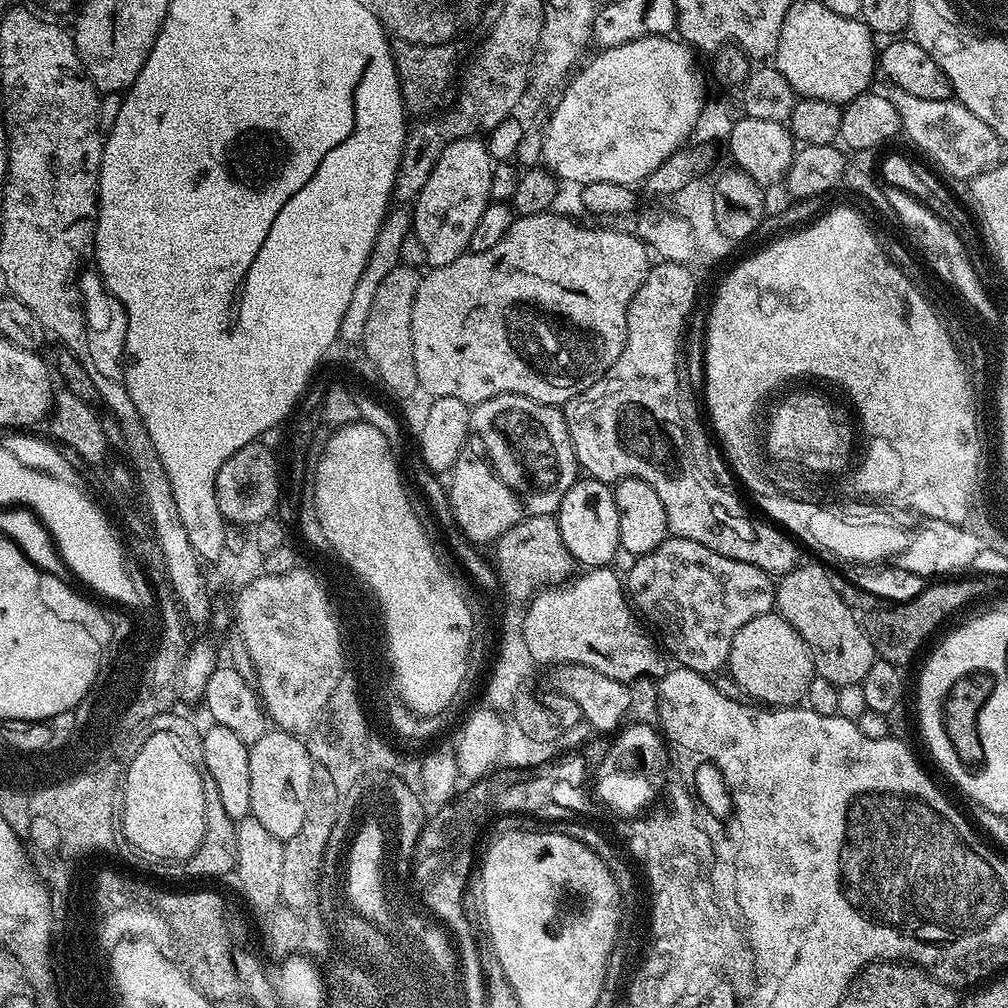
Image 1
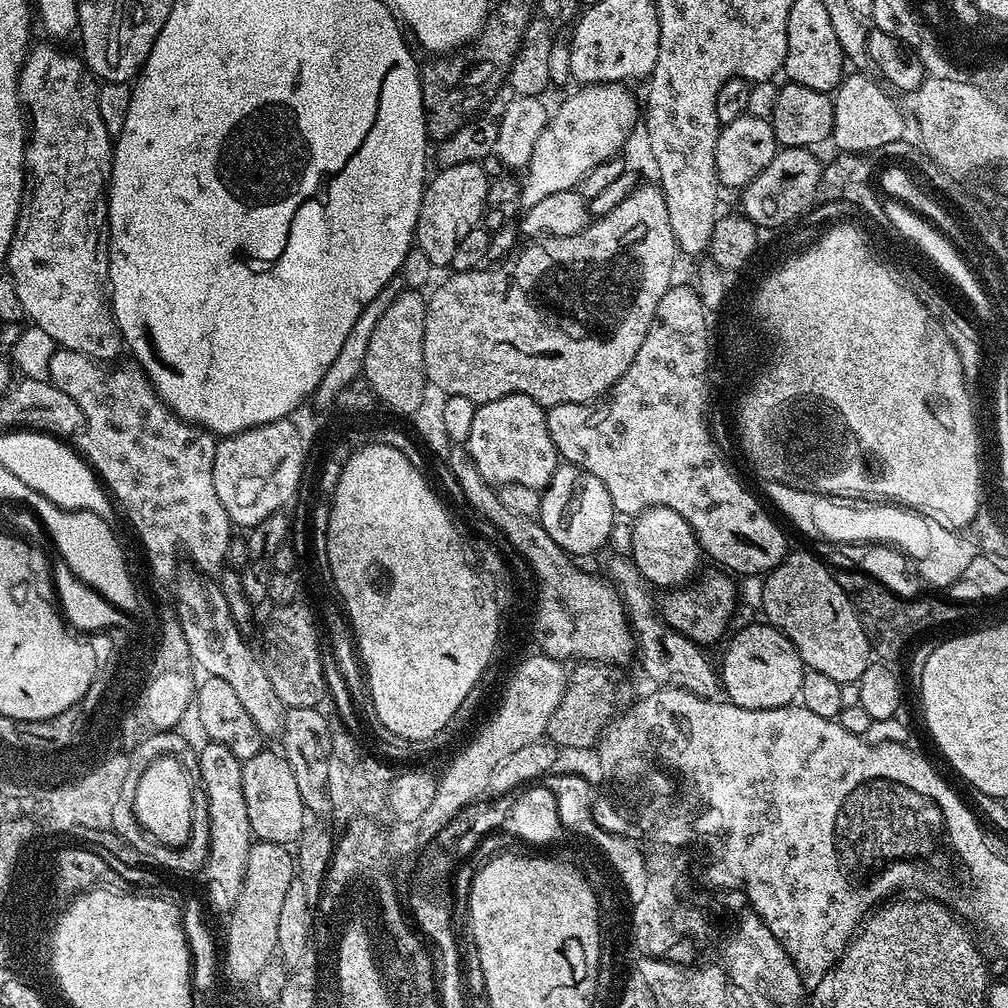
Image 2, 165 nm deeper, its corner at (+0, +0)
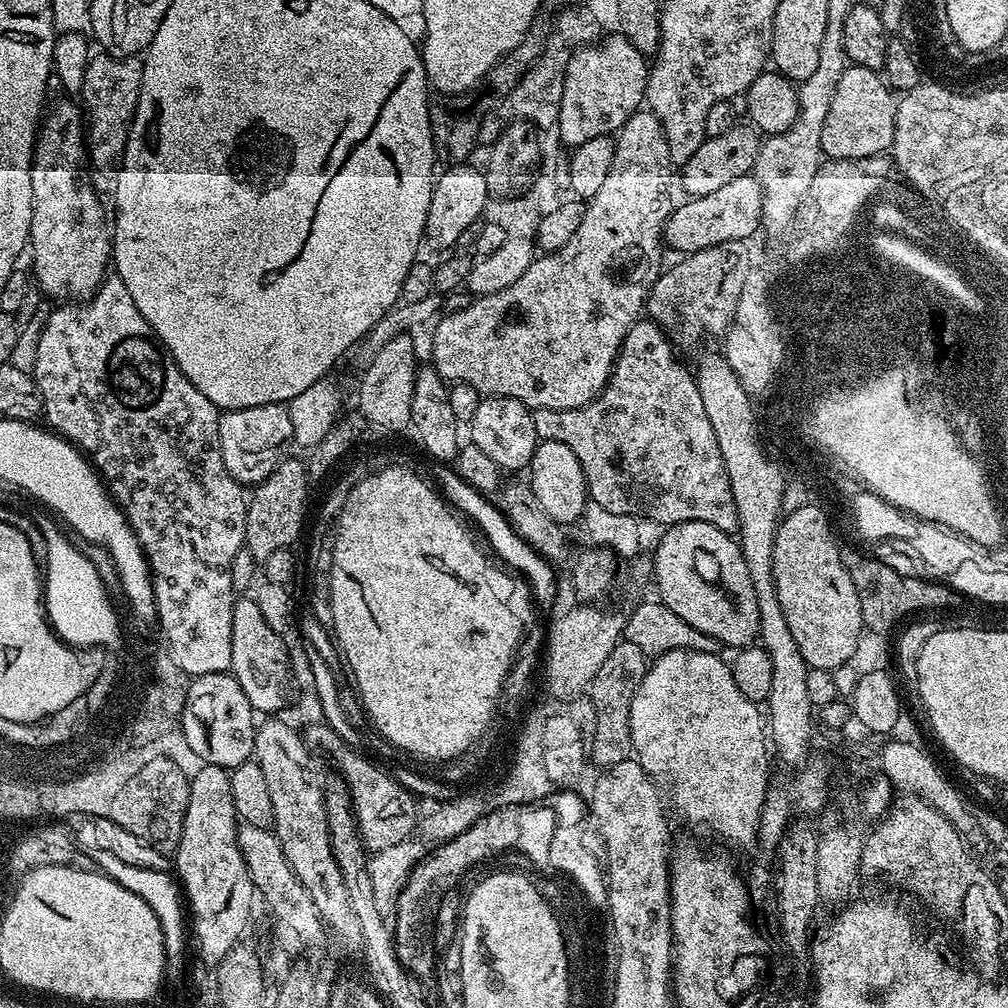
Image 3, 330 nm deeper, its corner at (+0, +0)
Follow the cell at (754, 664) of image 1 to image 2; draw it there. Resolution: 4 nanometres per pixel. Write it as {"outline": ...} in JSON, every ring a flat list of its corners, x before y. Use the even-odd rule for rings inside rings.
{"outline":[[767,622,759,623,748,624,733,634,724,652,724,661,718,664,722,692,727,703,746,710,787,708,799,697,806,669,786,634]]}

